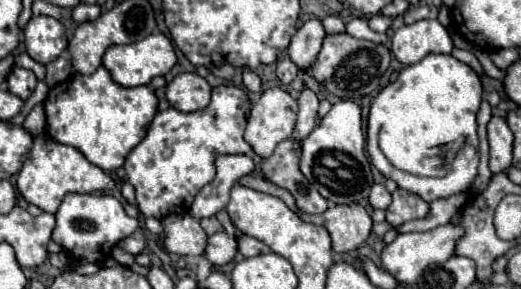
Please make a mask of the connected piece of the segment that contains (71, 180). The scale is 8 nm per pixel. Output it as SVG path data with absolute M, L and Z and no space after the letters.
M40 134L34 138L34 146L30 150L30 160L22 166L18 180L16 180L16 188L26 198L26 202L38 206L44 212L54 214L66 194L112 190L114 180L108 174L104 174L98 166L90 164L80 150L60 144L46 134Z

